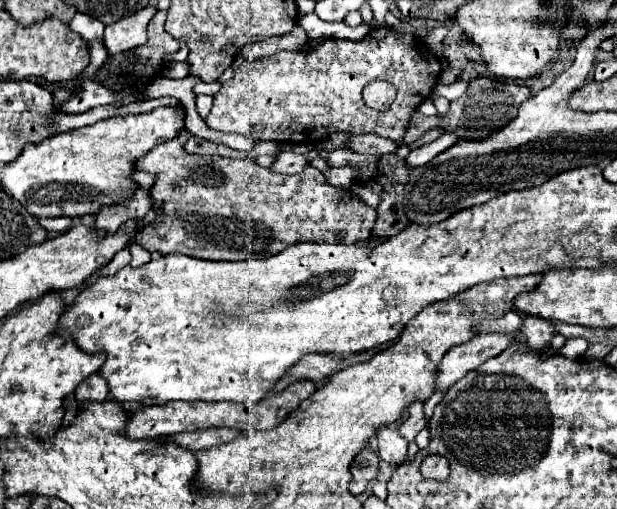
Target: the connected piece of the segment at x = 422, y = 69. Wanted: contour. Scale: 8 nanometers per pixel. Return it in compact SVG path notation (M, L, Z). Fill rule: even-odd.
M388 26L372 28L364 40L350 42L338 38L324 38L318 46L308 46L298 52L282 50L266 58L248 60L244 62L234 78L222 84L220 92L214 96L212 110L208 114L206 124L218 132L236 132L248 136L252 142L280 142L280 144L316 144L318 140L328 138L336 132L346 134L378 134L396 142L398 146L404 144L404 134L408 130L410 118L418 104L422 104L430 92L434 90L442 72L440 60L432 54L432 50L420 42L408 40L408 36L396 34ZM374 80L386 80L396 86L398 96L386 112L378 112L374 108L364 106L362 90L366 84Z

